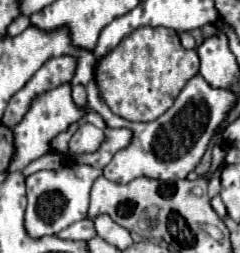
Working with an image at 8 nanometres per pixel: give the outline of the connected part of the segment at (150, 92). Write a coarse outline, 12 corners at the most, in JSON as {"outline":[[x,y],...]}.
{"outline":[[145,26],[97,62],[113,114],[151,122],[197,72],[175,30]]}

